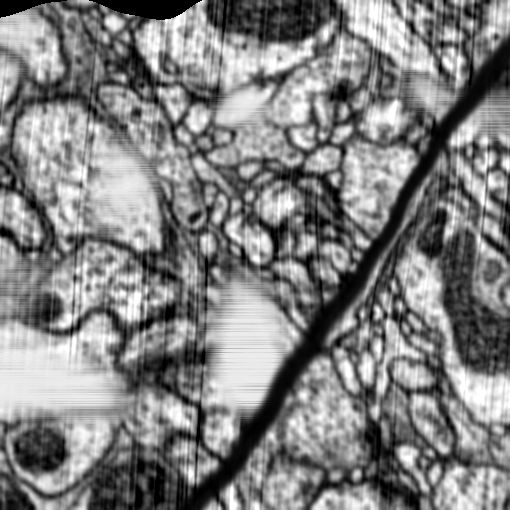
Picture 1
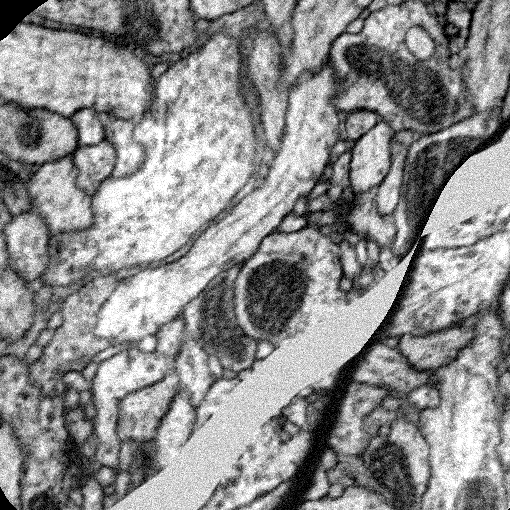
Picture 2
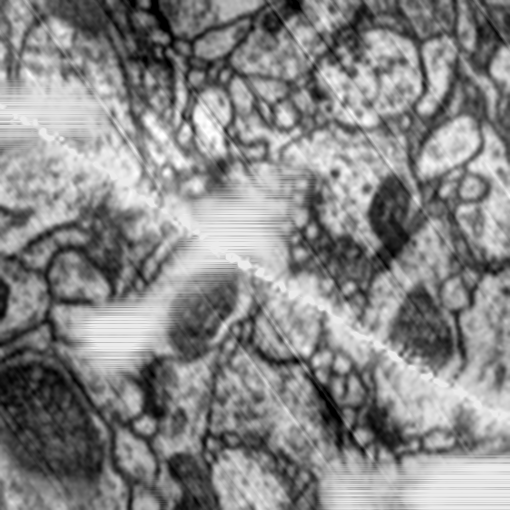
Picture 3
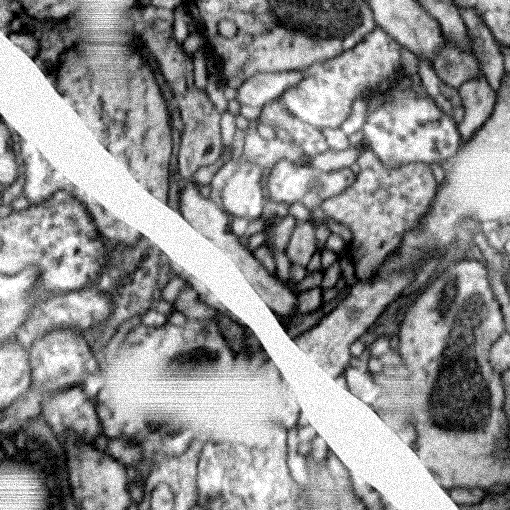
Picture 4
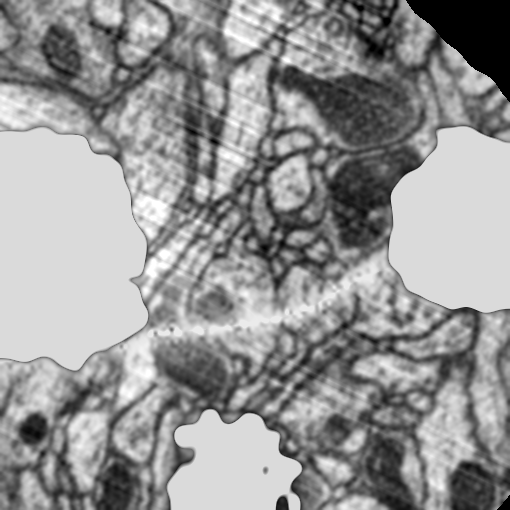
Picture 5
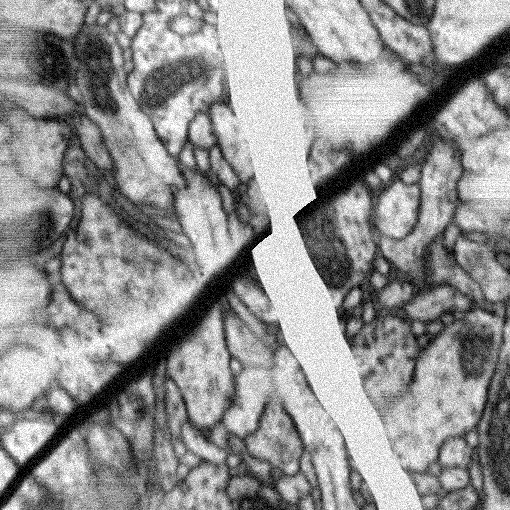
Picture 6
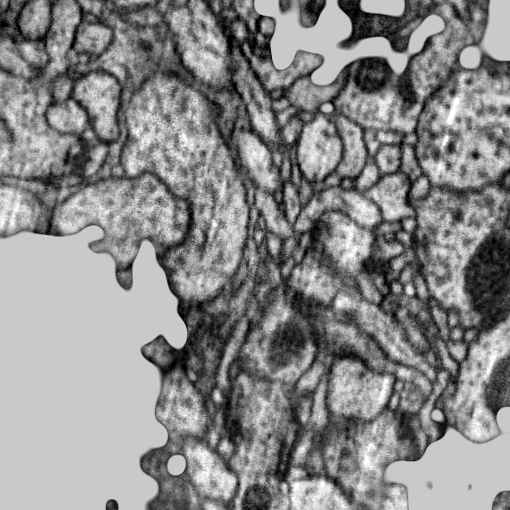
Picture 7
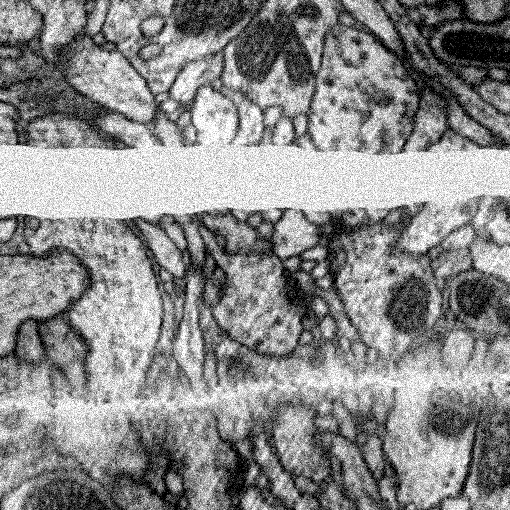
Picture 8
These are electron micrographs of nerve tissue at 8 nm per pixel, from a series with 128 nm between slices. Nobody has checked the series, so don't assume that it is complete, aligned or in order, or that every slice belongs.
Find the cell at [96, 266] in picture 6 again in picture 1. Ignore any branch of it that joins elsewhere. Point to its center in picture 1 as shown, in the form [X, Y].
[73, 161]

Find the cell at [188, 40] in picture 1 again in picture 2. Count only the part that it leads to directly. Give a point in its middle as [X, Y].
[375, 70]

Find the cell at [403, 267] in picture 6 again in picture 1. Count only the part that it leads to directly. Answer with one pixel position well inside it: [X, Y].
[454, 61]

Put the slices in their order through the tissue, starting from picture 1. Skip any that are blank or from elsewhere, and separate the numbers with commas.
1, 4, 3, 7, 8, 5, 2, 6

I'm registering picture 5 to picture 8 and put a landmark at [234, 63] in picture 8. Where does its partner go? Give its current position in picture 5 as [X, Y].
[339, 168]

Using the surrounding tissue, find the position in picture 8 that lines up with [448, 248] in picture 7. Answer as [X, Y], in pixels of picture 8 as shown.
[358, 267]

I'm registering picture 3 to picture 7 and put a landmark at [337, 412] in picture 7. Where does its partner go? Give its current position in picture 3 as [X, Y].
[251, 378]

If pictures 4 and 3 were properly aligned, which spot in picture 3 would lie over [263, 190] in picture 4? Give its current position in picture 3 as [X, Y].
[227, 134]

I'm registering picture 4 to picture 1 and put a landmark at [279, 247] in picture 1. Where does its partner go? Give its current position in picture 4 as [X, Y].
[271, 222]

